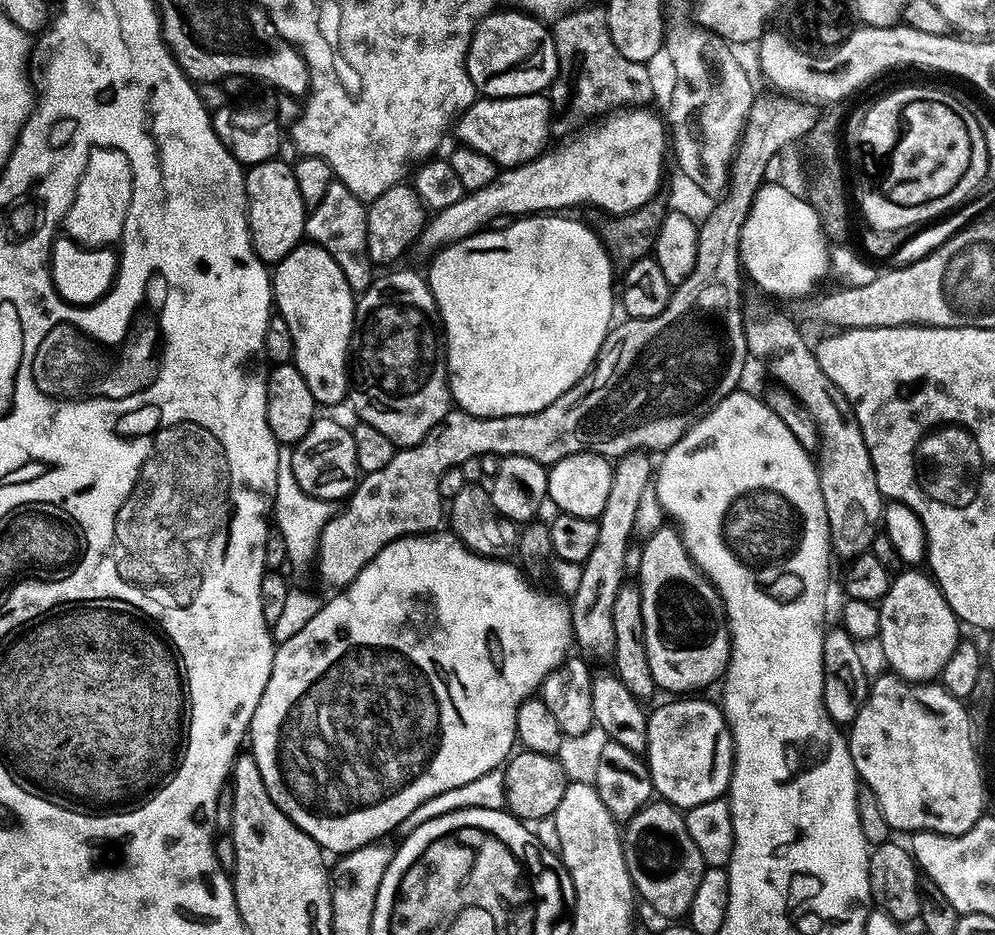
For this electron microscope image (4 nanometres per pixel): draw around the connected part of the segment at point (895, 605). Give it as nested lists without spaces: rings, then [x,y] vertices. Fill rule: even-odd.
[[[904,570],[891,577],[888,592],[879,601],[880,634],[878,645],[891,671],[904,680],[932,682],[950,662],[950,654],[962,639],[962,625],[946,602],[942,590],[927,571]]]

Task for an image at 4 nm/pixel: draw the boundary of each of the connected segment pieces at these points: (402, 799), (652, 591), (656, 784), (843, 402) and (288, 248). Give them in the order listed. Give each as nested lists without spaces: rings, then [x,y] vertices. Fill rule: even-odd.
[[[437,530],[431,534],[425,534],[415,537],[404,537],[385,546],[374,559],[364,567],[358,574],[358,578],[354,578],[354,582],[350,582],[348,587],[337,591],[332,601],[324,602],[318,614],[310,619],[310,622],[294,638],[289,638],[286,642],[282,642],[276,648],[274,654],[274,662],[270,670],[270,682],[266,682],[266,690],[262,690],[262,698],[258,702],[258,710],[254,710],[254,718],[250,729],[250,744],[252,740],[252,748],[250,755],[254,758],[254,762],[258,762],[258,770],[262,774],[262,782],[266,782],[266,790],[270,794],[270,798],[278,806],[278,810],[282,810],[282,814],[286,814],[286,818],[290,818],[290,822],[294,822],[294,826],[298,826],[306,834],[310,834],[310,838],[314,838],[314,842],[318,842],[325,853],[343,854],[353,852],[362,846],[379,841],[387,832],[392,832],[401,823],[402,825],[408,821],[410,814],[414,814],[414,810],[418,810],[418,806],[422,806],[422,802],[430,802],[430,798],[434,798],[434,794],[446,794],[446,790],[454,790],[454,786],[466,786],[466,782],[474,782],[474,778],[482,778],[482,774],[497,771],[513,755],[514,747],[517,743],[516,738],[516,711],[523,700],[529,699],[543,684],[549,673],[553,671],[563,662],[569,655],[570,649],[573,647],[574,637],[572,635],[572,614],[567,603],[555,604],[554,601],[540,596],[536,591],[532,590],[533,585],[529,579],[520,571],[515,563],[509,562],[504,558],[489,558],[480,556],[477,552],[470,551],[467,546],[459,540],[451,531]]]
[[[675,527],[659,528],[653,536],[642,544],[641,568],[638,583],[642,594],[642,622],[646,658],[650,658],[650,674],[654,674],[657,689],[672,694],[690,694],[694,688],[704,688],[721,679],[728,670],[728,659],[732,653],[732,634],[728,626],[728,612],[724,609],[724,599],[700,567],[692,561],[686,550],[684,537]]]
[[[676,698],[670,704],[664,704],[661,708],[656,708],[653,712],[647,713],[648,718],[648,751],[646,753],[646,763],[648,772],[652,775],[652,787],[657,797],[663,798],[669,804],[675,804],[681,810],[687,810],[698,806],[702,802],[719,800],[727,793],[728,783],[732,780],[732,731],[728,728],[728,723],[724,717],[719,703],[711,704],[708,700],[690,700],[694,698]]]
[[[772,316],[769,320],[749,319],[744,325],[746,346],[753,357],[761,356],[768,360],[773,376],[781,380],[783,389],[795,396],[797,403],[810,412],[817,424],[820,434],[820,489],[826,505],[832,548],[837,557],[849,560],[871,547],[883,521],[884,499],[878,490],[870,450],[866,450],[866,438],[862,438],[852,404],[846,394],[842,394],[842,390],[838,390],[838,386],[826,378],[822,366],[818,366],[813,345],[804,341],[799,328],[801,325],[792,320],[784,316]]]
[[[277,158],[251,165],[244,173],[244,185],[252,245],[263,264],[275,266],[305,239],[306,206],[302,202],[302,194],[298,194],[298,182],[294,178],[292,164]]]

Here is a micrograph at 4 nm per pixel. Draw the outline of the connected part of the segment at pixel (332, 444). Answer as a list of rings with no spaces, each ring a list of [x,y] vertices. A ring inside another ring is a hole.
[[[323,418],[313,420],[306,438],[302,438],[292,448],[292,469],[302,491],[316,499],[329,502],[347,501],[362,476],[358,466],[358,454],[354,454],[354,438],[351,431],[347,427],[343,428],[336,420],[323,420]]]

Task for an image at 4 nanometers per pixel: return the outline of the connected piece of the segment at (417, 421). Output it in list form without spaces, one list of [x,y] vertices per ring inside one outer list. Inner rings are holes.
[[[408,268],[388,270],[385,276],[377,275],[372,285],[359,293],[356,317],[352,323],[350,349],[350,405],[363,423],[374,426],[386,434],[397,449],[413,448],[453,407],[452,391],[448,389],[448,349],[444,339],[444,324],[434,302],[427,279]]]

